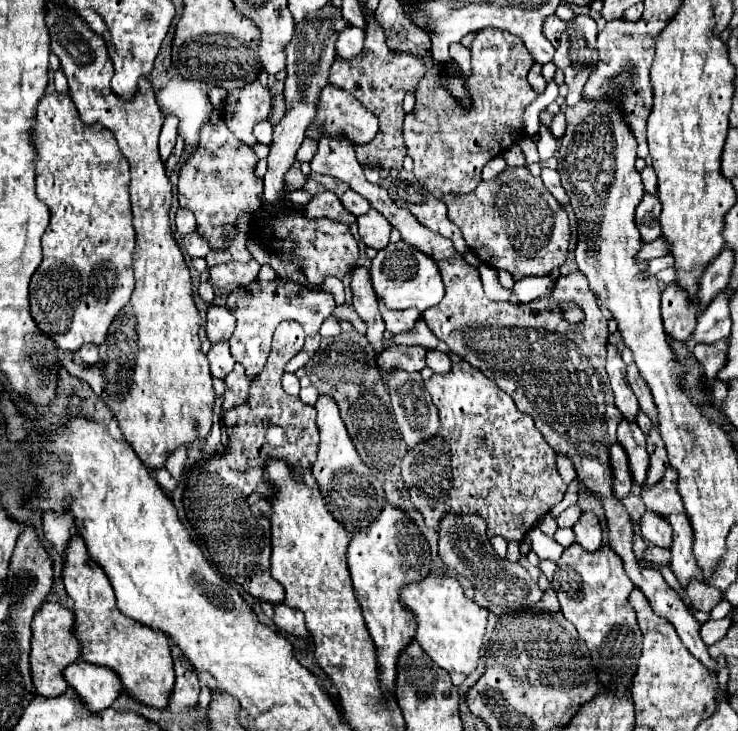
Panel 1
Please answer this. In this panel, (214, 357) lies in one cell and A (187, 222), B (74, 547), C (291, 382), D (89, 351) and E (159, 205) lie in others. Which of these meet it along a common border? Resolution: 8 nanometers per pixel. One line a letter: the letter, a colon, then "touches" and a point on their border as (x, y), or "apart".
A: apart
B: apart
C: apart
D: apart
E: touches (209, 366)

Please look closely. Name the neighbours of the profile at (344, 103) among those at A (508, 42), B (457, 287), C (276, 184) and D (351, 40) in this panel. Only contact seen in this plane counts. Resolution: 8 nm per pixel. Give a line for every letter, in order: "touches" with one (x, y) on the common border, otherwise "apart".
A: apart
B: touches (341, 134)
C: touches (316, 108)
D: apart

